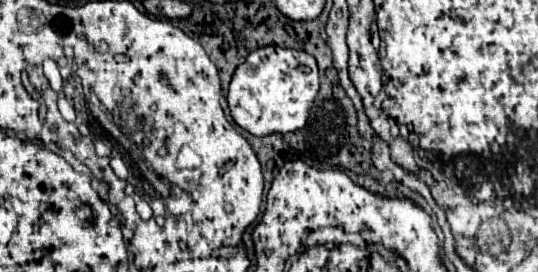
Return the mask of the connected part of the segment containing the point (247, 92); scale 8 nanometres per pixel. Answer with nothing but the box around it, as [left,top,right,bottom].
[227,44,319,136]

